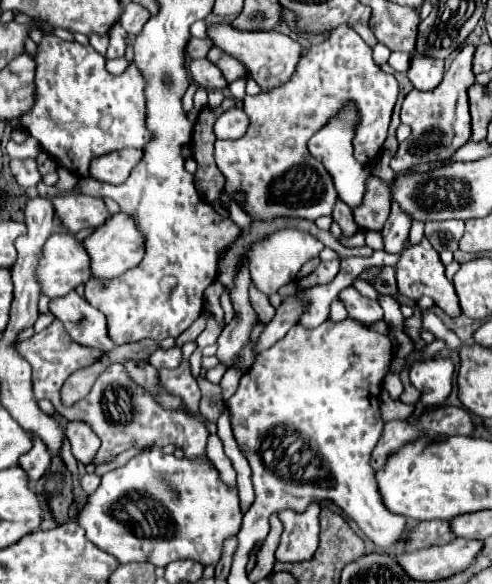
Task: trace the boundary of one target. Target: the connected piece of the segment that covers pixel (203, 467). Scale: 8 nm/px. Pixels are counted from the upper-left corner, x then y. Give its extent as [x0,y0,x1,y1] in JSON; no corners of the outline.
[79,449,243,567]

